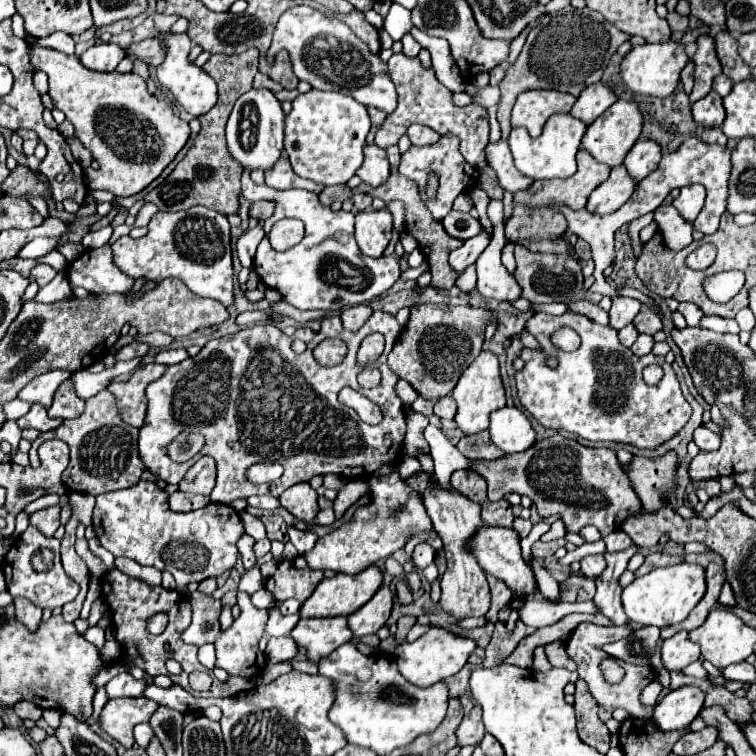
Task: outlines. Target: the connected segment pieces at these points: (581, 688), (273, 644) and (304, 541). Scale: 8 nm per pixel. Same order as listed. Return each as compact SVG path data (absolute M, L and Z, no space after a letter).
M577 680L575 690L575 716L577 716L577 732L579 738L595 748L601 754L607 754L609 750L609 730L597 716L597 700L591 696L587 684L583 680Z
M281 636L281 638L269 638L269 644L267 644L267 660L271 664L277 664L277 662L289 662L297 656L297 644L289 638L289 636Z
M289 526L287 534L289 534L293 546L299 550L299 554L305 554L307 550L311 550L311 548L315 546L317 538L319 538L317 534L313 534L313 532L301 532L301 530L297 530L295 526Z

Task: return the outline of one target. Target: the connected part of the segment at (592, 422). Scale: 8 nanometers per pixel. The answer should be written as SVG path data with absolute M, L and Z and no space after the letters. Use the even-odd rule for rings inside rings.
M533 314L525 326L539 340L543 352L529 348L521 352L525 368L515 374L515 382L521 404L539 424L553 430L567 430L591 442L631 444L641 450L659 448L687 424L691 406L683 398L679 380L675 378L675 372L671 364L665 362L665 358L655 354L637 358L619 342L617 330L595 324L579 314ZM563 326L575 330L581 336L579 350L563 352L555 348L551 336ZM549 354L559 358L559 366L555 370L545 364L545 356ZM649 364L659 364L663 368L663 382L667 380L667 384L647 386L643 382L641 370Z

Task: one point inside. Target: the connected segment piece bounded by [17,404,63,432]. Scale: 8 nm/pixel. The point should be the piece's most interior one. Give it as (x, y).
(37, 418)

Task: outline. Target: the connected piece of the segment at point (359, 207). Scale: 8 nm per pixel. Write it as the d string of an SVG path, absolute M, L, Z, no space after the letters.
M355 192L353 196L353 212L363 212L363 210L369 210L371 208L371 196L363 194L363 192Z

